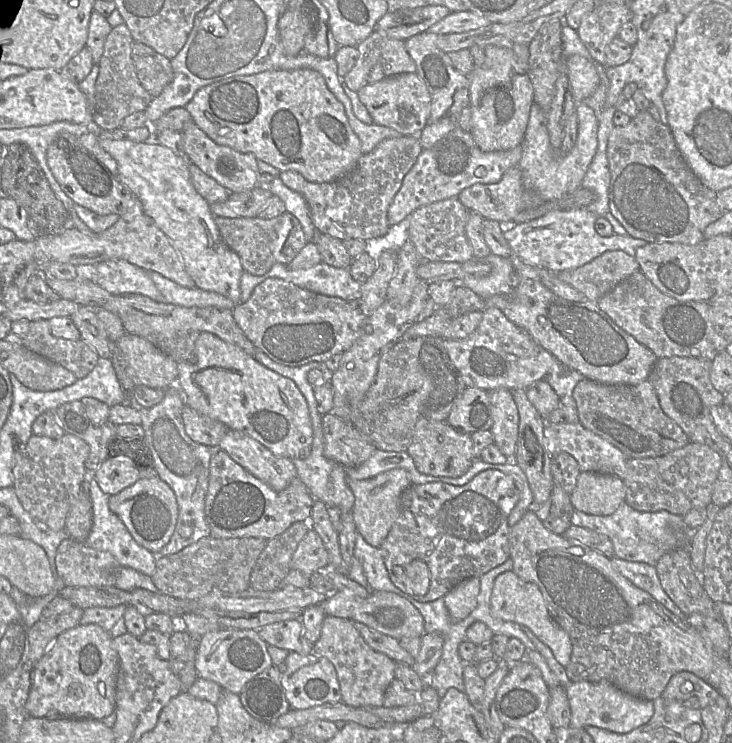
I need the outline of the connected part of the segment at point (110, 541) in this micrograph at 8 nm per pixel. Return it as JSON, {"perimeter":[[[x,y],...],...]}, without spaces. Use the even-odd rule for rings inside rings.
{"perimeter":[[[88,472],[88,482],[92,501],[93,525],[85,545],[98,551],[109,552],[122,567],[132,568],[152,578],[156,569],[156,555],[139,545],[121,519],[110,510],[110,496],[100,489],[92,472]]]}

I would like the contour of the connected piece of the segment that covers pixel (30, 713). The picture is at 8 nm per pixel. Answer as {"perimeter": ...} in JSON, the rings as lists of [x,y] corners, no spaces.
{"perimeter":[[[97,624],[78,625],[60,634],[35,664],[28,699],[27,717],[92,718],[101,720],[115,711],[119,656],[112,647],[113,638]]]}

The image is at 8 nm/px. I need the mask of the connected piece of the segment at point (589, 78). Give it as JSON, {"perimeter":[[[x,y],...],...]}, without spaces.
{"perimeter":[[[577,54],[565,60],[565,68],[573,100],[579,105],[597,90],[599,74],[590,61]]]}

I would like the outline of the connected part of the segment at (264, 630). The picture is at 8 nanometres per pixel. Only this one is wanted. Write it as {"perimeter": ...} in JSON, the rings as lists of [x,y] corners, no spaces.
{"perimeter":[[[300,619],[267,624],[257,630],[259,636],[267,643],[289,652],[301,655],[313,653],[313,644],[305,637],[304,626]]]}

